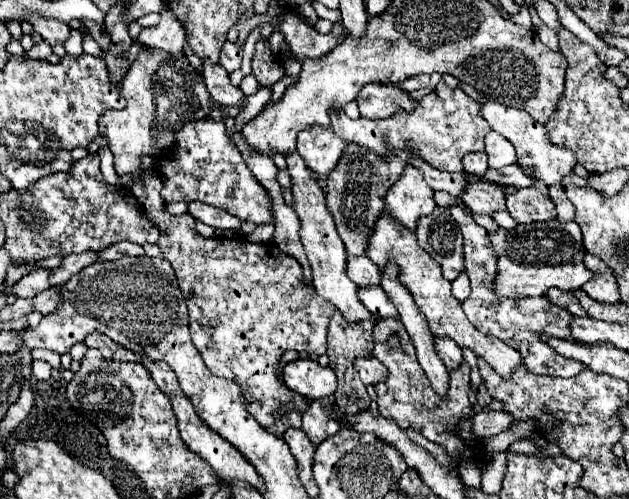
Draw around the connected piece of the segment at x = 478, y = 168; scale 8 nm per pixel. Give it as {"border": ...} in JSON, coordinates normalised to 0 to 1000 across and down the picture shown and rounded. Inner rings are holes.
{"border":[[[752,305],[752,309],[742,309],[736,317],[736,329],[739,329],[739,345],[742,349],[755,349],[755,353],[768,353],[774,345],[774,313],[771,305]]]}

